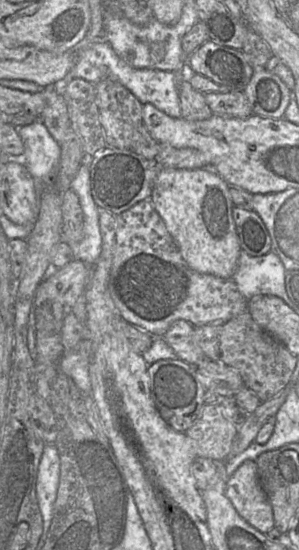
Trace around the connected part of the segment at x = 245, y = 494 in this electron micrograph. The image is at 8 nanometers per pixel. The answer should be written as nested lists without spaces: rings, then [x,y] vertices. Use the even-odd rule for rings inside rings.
[[[244,461],[226,482],[225,494],[238,514],[259,532],[274,528],[273,509],[263,491],[254,461]]]

